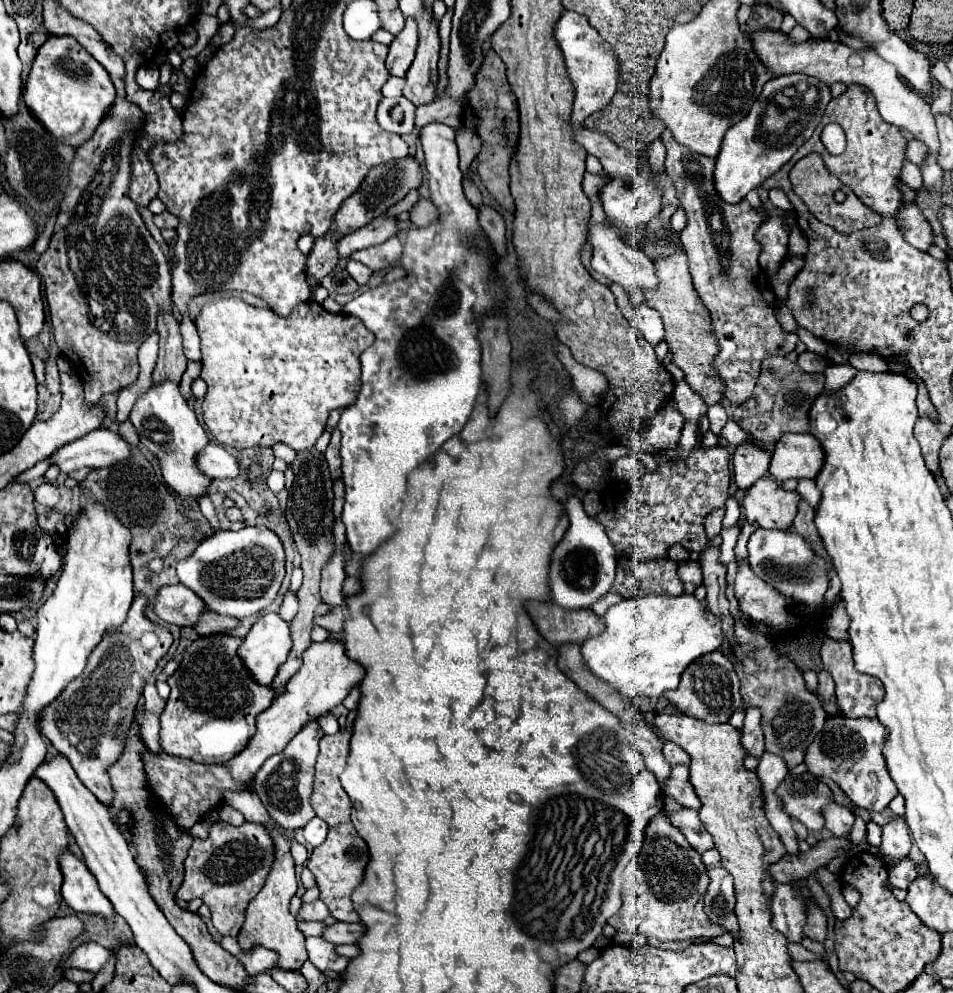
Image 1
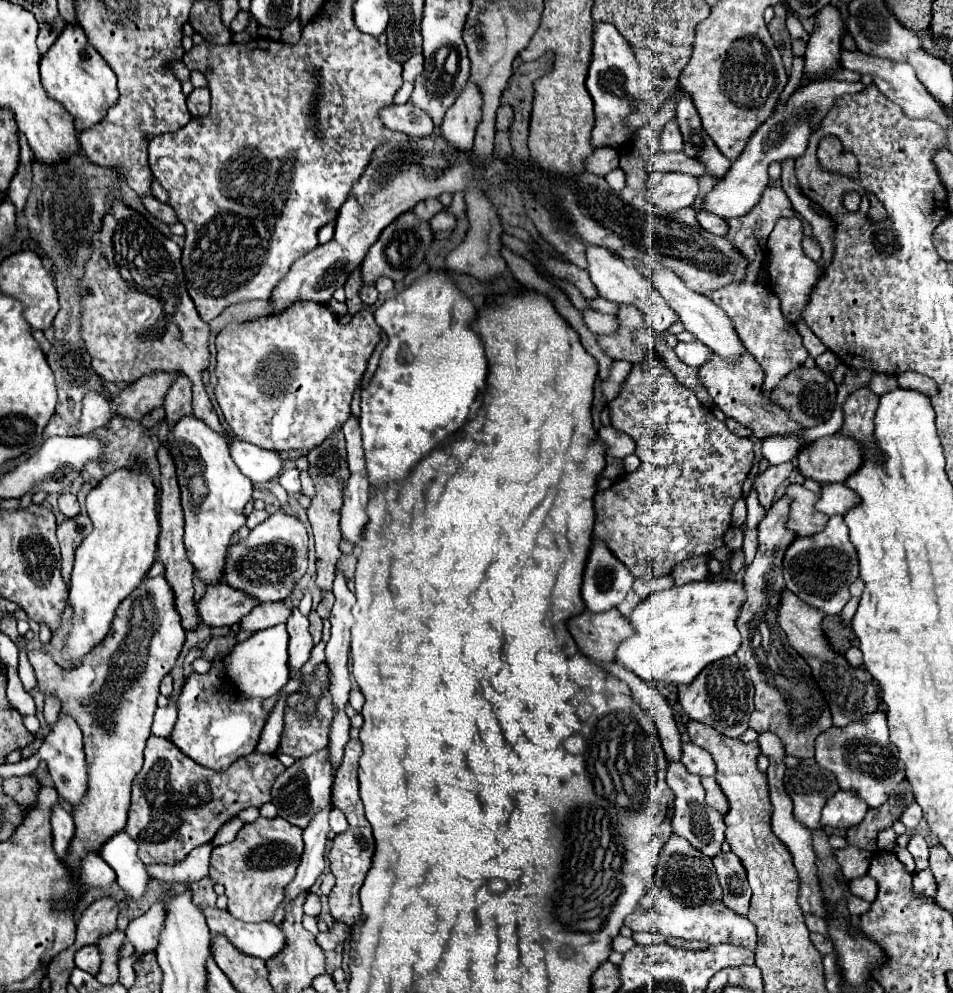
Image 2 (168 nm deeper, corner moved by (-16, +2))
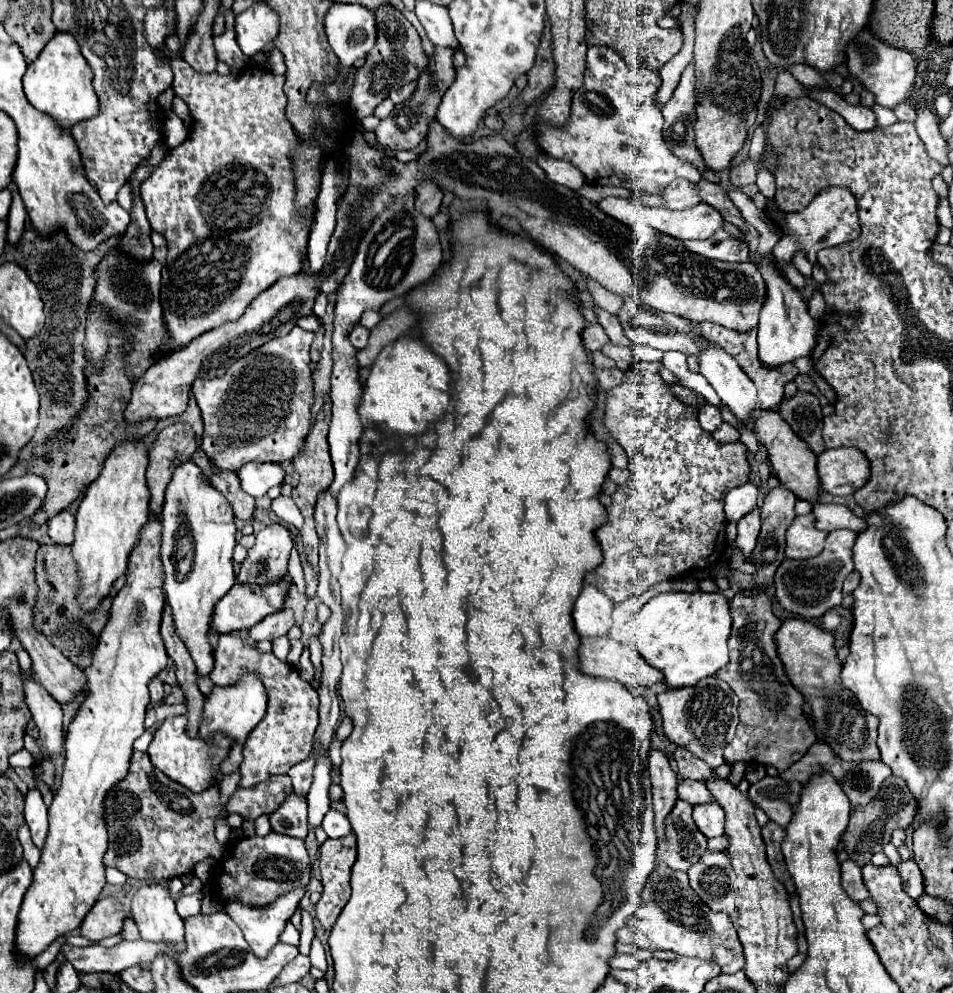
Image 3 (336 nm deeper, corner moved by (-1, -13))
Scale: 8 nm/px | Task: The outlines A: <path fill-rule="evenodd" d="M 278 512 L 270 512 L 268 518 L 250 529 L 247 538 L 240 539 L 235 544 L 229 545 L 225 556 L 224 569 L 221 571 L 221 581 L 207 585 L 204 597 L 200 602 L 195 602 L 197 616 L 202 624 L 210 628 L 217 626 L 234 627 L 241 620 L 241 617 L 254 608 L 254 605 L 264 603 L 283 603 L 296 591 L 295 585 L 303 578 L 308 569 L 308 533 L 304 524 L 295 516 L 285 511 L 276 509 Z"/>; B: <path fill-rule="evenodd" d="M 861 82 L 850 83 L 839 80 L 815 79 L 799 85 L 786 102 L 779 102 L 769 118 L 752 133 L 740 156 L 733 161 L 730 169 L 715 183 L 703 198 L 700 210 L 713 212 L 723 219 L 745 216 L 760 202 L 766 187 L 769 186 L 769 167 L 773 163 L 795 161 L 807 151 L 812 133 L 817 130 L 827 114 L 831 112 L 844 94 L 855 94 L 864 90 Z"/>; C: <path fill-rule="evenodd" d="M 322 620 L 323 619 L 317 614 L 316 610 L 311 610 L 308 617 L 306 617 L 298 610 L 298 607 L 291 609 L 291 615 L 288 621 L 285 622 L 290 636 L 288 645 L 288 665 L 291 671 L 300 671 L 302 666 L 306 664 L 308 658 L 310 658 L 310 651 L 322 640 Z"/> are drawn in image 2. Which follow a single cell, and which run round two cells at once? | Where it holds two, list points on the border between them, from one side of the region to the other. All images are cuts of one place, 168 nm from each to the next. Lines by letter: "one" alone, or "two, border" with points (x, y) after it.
A: two, border (220, 581), (241, 591), (255, 604)
B: one
C: two, border (307, 617), (308, 630), (314, 645)

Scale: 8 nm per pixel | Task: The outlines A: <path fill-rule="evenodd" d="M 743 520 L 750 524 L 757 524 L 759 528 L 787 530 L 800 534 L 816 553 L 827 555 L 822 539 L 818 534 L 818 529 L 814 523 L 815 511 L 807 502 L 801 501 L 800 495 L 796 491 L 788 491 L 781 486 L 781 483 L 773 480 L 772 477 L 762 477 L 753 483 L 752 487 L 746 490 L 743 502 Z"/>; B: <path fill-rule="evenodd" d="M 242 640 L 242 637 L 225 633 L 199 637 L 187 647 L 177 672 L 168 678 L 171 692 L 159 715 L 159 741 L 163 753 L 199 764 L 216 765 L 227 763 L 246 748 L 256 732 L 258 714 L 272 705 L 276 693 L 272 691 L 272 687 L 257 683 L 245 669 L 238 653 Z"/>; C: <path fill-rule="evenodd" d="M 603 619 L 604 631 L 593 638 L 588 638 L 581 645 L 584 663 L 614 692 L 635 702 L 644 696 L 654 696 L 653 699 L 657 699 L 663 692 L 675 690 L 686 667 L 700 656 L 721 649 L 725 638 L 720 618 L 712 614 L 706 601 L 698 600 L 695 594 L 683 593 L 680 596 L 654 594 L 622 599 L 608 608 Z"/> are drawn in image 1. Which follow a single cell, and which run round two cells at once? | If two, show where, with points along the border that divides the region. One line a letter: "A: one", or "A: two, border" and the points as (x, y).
A: two, border (801, 501), (791, 526), (786, 529)
B: one
C: one

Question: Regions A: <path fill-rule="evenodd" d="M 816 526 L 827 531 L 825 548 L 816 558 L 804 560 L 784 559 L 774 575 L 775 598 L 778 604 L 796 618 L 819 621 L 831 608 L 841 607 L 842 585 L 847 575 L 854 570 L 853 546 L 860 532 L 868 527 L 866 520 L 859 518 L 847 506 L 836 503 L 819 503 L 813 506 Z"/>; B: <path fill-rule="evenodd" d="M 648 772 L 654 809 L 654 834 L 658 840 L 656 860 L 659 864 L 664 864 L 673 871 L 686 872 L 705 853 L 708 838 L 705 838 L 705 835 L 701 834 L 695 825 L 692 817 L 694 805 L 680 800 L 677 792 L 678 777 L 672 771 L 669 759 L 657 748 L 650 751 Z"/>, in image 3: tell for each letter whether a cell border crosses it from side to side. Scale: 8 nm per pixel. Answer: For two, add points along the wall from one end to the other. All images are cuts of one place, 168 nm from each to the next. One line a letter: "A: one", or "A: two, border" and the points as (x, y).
A: two, border (828, 532), (836, 528), (846, 527), (858, 533)
B: two, border (679, 799), (665, 818), (664, 836), (658, 842)

